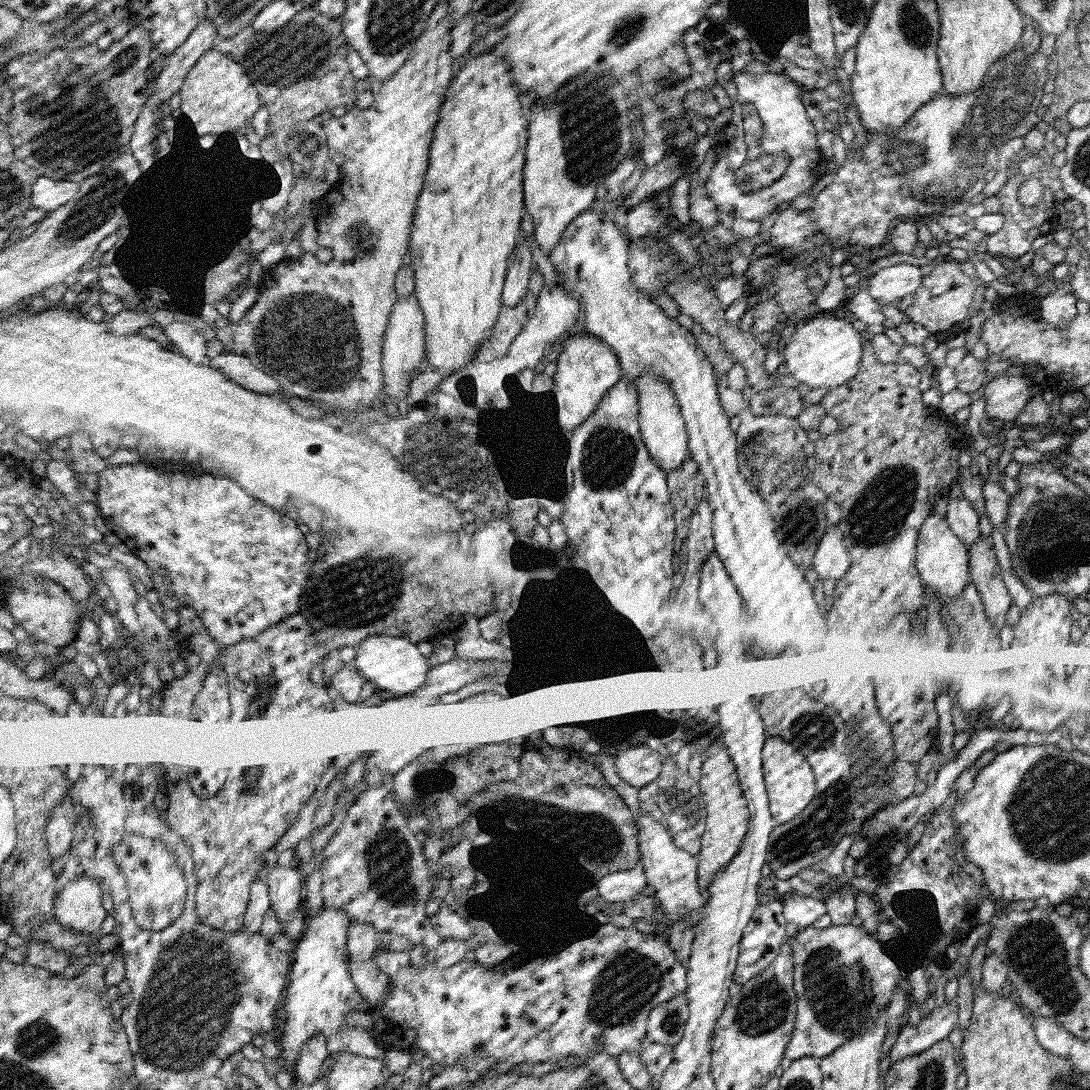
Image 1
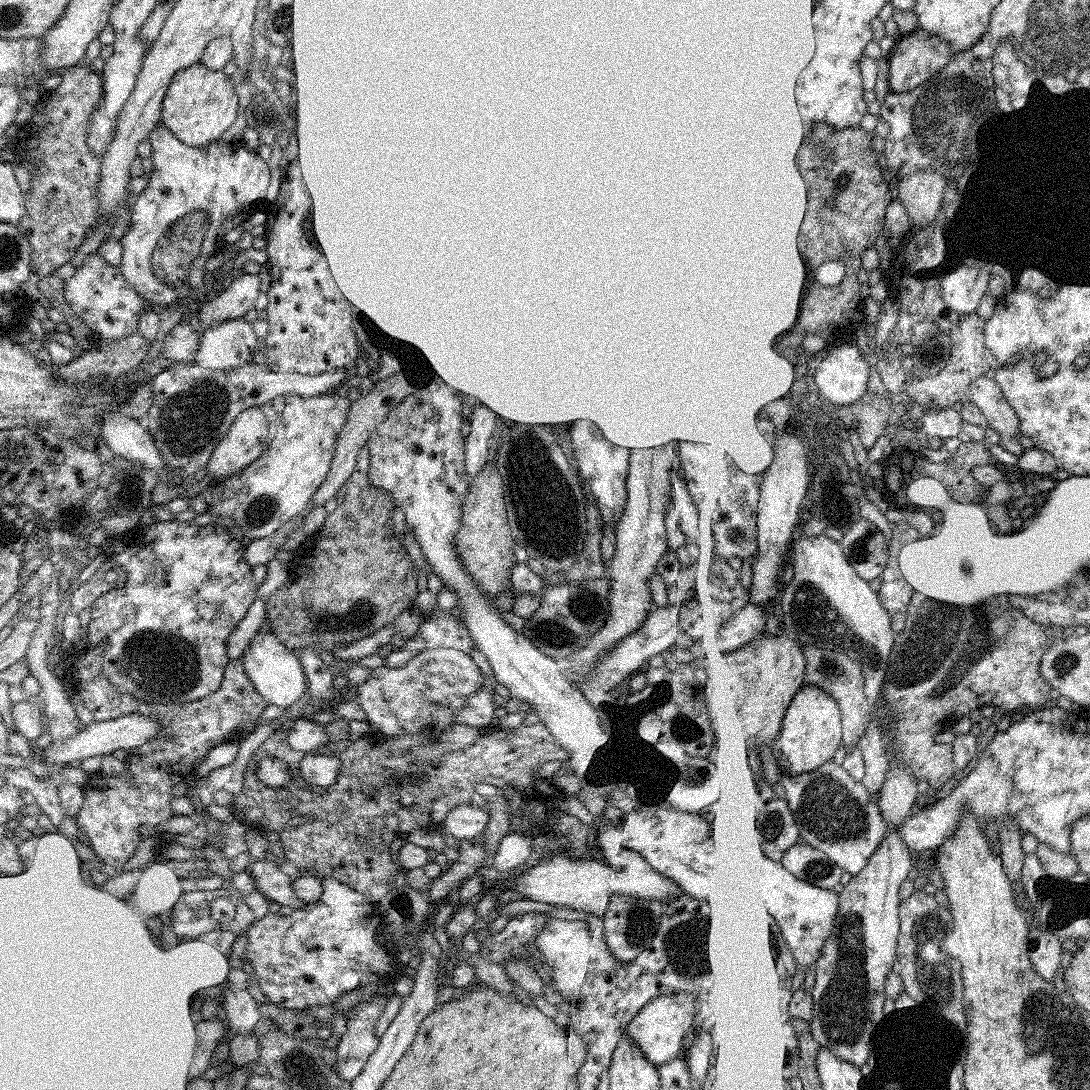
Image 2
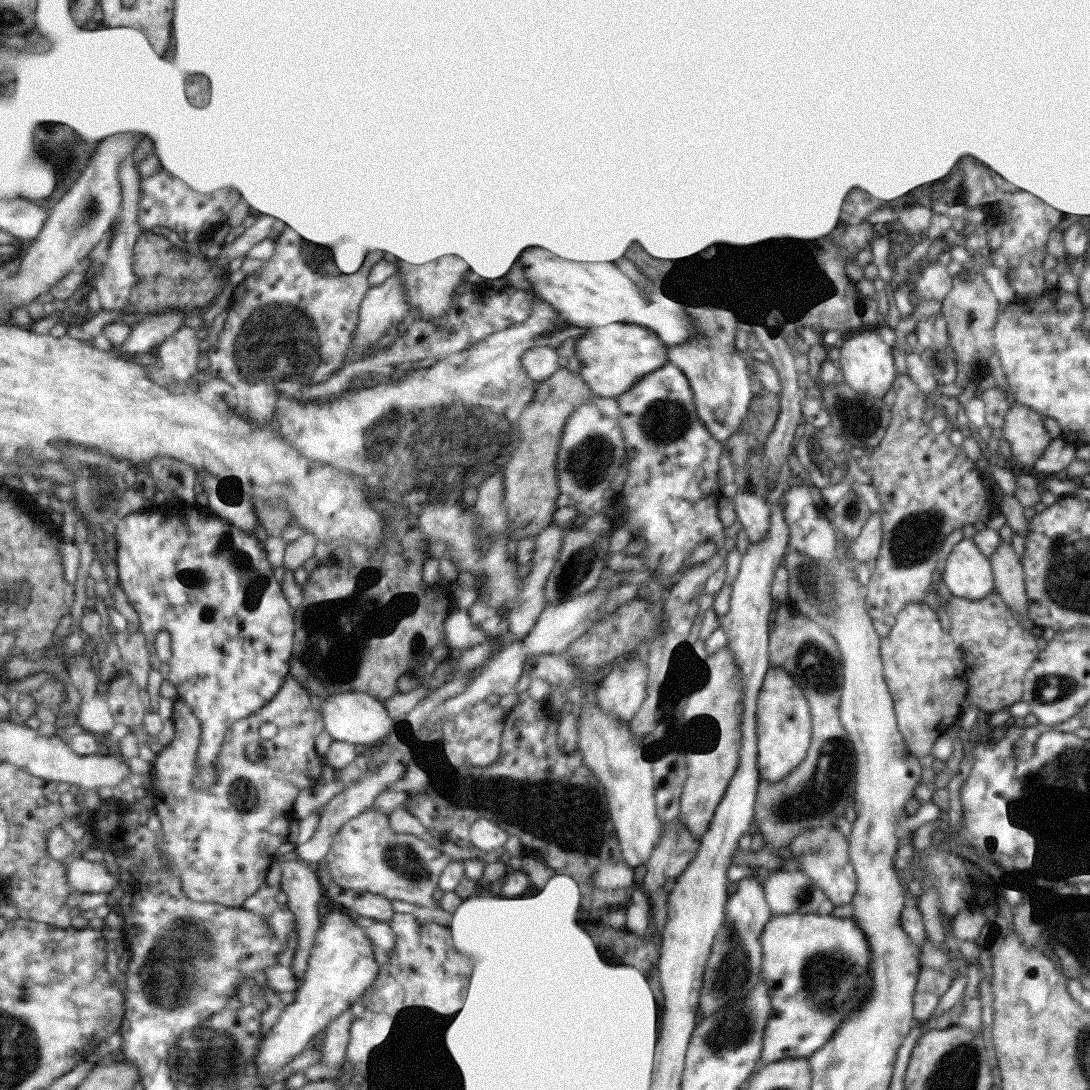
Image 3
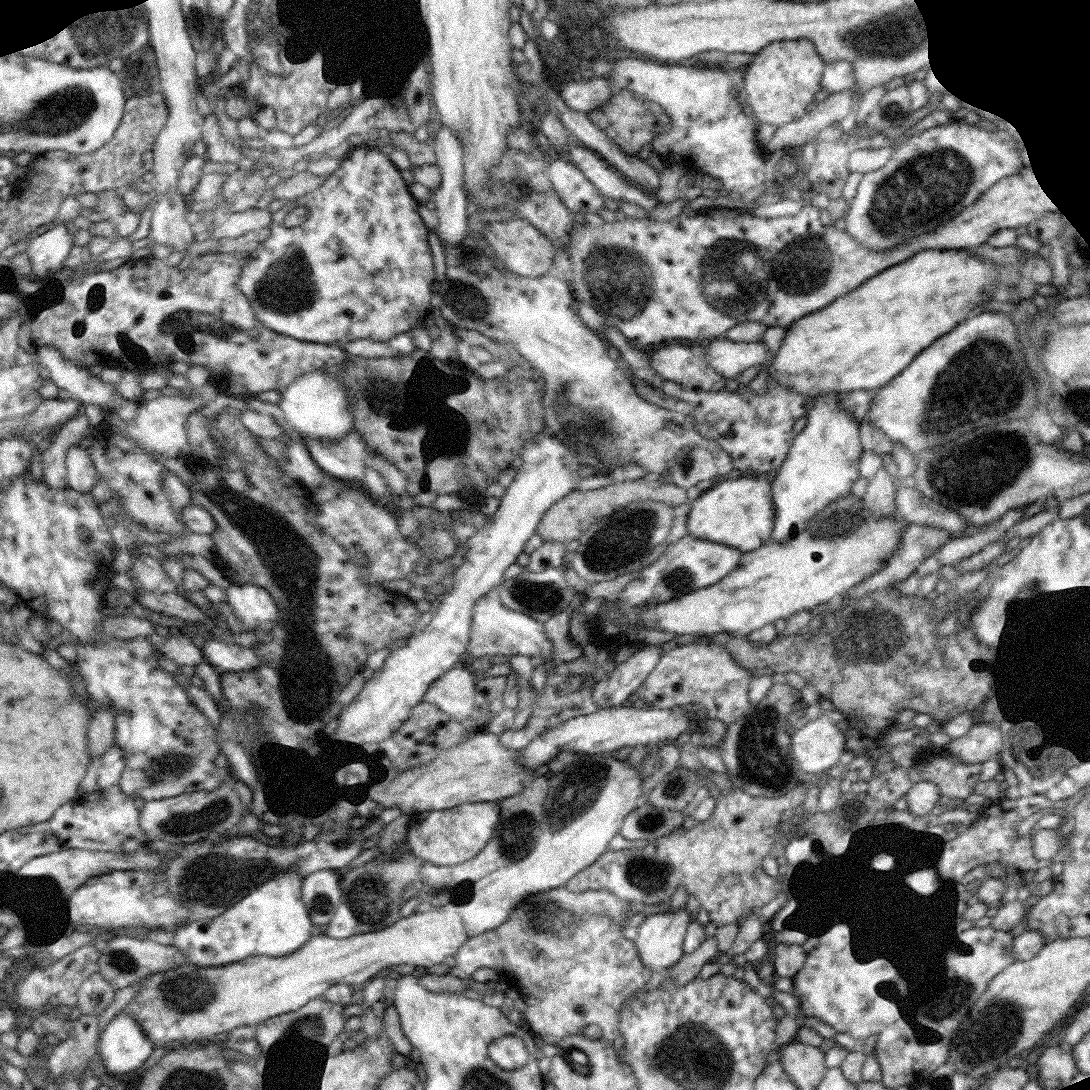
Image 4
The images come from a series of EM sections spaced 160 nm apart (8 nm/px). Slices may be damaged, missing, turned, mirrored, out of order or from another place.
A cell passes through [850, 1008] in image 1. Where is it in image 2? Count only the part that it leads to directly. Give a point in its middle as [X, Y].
[673, 839]

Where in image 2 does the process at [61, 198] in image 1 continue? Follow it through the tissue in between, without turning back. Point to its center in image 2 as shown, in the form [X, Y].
[0, 197]

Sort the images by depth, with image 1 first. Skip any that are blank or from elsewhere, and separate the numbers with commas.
1, 3, 4, 2

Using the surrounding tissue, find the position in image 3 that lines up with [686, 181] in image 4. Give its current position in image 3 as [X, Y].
[231, 237]

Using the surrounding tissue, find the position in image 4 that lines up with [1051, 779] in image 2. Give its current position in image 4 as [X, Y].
[482, 1083]

